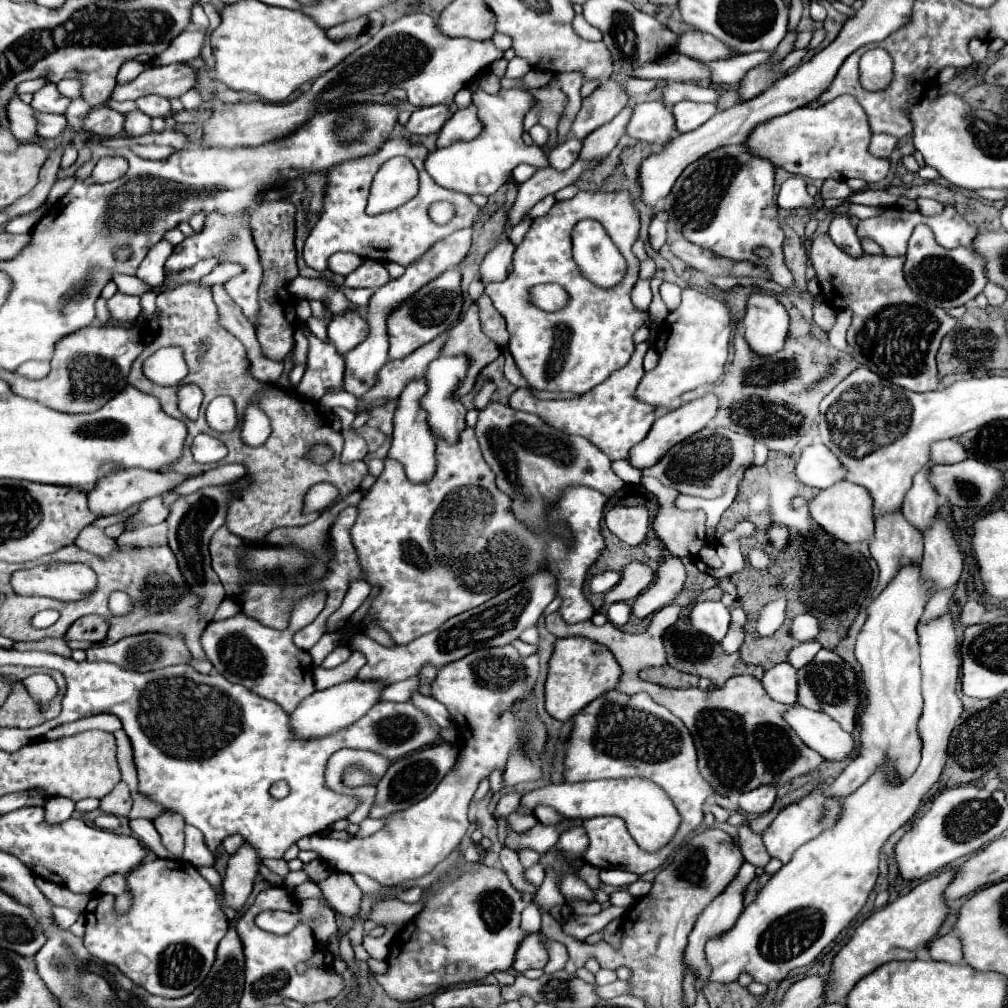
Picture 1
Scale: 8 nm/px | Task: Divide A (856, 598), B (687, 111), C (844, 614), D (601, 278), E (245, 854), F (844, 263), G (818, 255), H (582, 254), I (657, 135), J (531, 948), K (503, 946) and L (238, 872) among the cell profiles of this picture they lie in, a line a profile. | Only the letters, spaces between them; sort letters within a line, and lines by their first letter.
A C
B
D H
E L
F G
I
J
K

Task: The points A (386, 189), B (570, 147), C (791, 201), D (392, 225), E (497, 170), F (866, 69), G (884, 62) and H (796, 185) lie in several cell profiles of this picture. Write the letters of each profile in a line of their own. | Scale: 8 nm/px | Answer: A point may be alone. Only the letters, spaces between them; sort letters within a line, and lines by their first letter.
A
B
C H
D
E
F G

